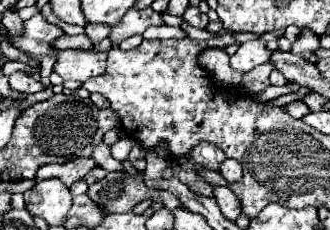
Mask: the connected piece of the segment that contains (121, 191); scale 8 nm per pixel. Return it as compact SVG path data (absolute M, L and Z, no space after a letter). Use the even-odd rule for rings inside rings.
M111 171L111 173L107 173L105 179L91 185L87 195L95 203L103 205L107 213L127 213L137 203L147 199L160 202L171 211L183 207L171 192L149 189L143 181L141 171L134 178L127 171Z

